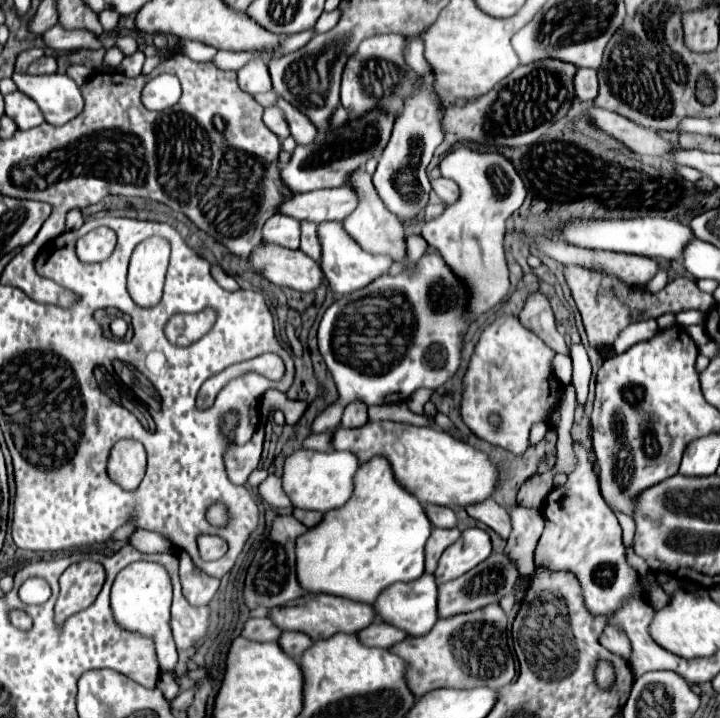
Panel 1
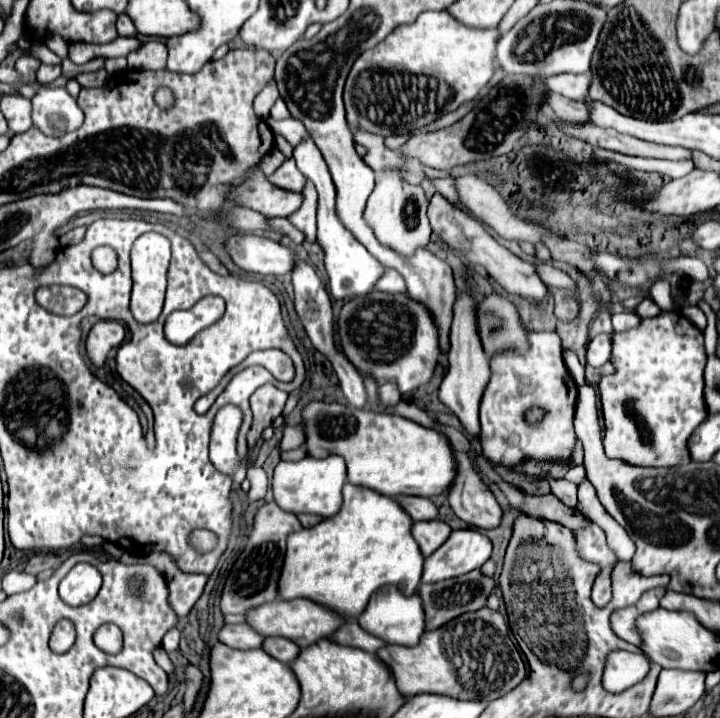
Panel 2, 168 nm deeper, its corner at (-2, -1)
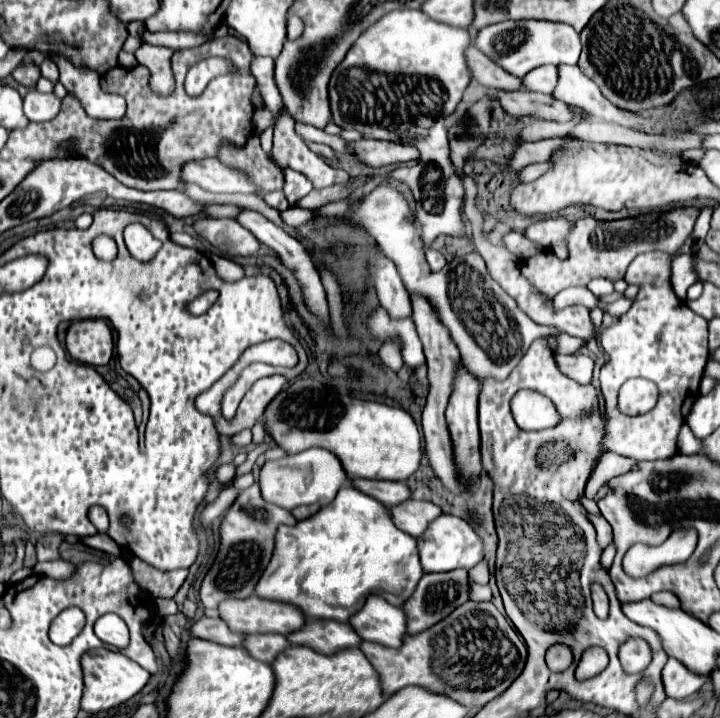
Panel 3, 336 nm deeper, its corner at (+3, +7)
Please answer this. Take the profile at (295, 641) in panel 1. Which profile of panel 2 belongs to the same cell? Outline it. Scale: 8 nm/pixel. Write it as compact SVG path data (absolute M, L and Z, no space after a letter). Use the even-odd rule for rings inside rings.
M267 637L265 643L263 643L263 649L273 659L277 659L281 663L287 663L287 665L299 655L299 647L285 637Z

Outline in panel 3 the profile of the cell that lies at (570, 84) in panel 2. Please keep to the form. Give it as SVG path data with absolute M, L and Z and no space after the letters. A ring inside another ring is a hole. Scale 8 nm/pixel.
M542 65L532 69L524 79L524 87L538 93L552 93L558 83L558 67L556 65Z

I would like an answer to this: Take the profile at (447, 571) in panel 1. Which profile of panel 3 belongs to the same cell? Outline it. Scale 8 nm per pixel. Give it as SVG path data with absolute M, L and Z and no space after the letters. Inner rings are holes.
M440 515L426 529L424 537L418 537L418 551L420 551L420 563L424 573L452 571L458 567L472 569L484 557L484 541L464 519L454 515Z

